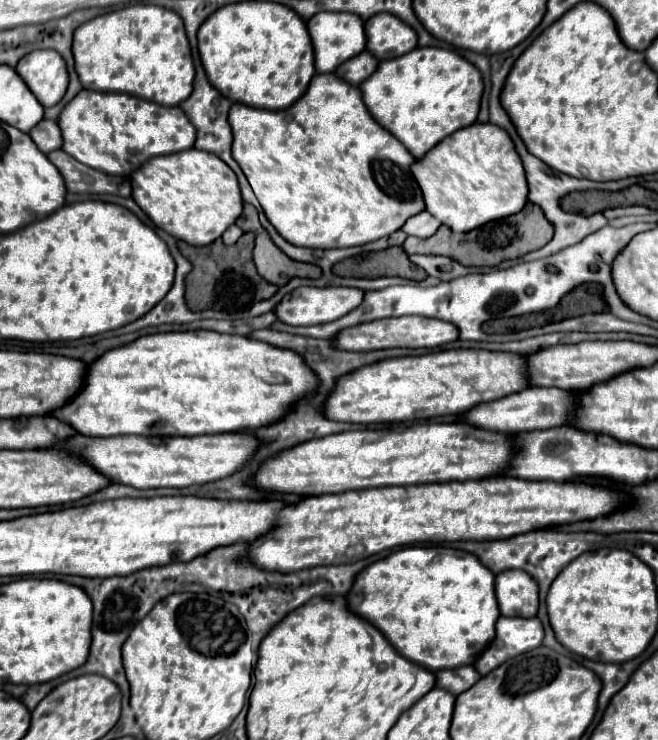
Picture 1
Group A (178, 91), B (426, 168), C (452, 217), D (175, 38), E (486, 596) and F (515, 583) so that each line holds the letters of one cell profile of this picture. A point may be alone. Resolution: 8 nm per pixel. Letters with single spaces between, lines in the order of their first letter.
A D
B C
E
F

